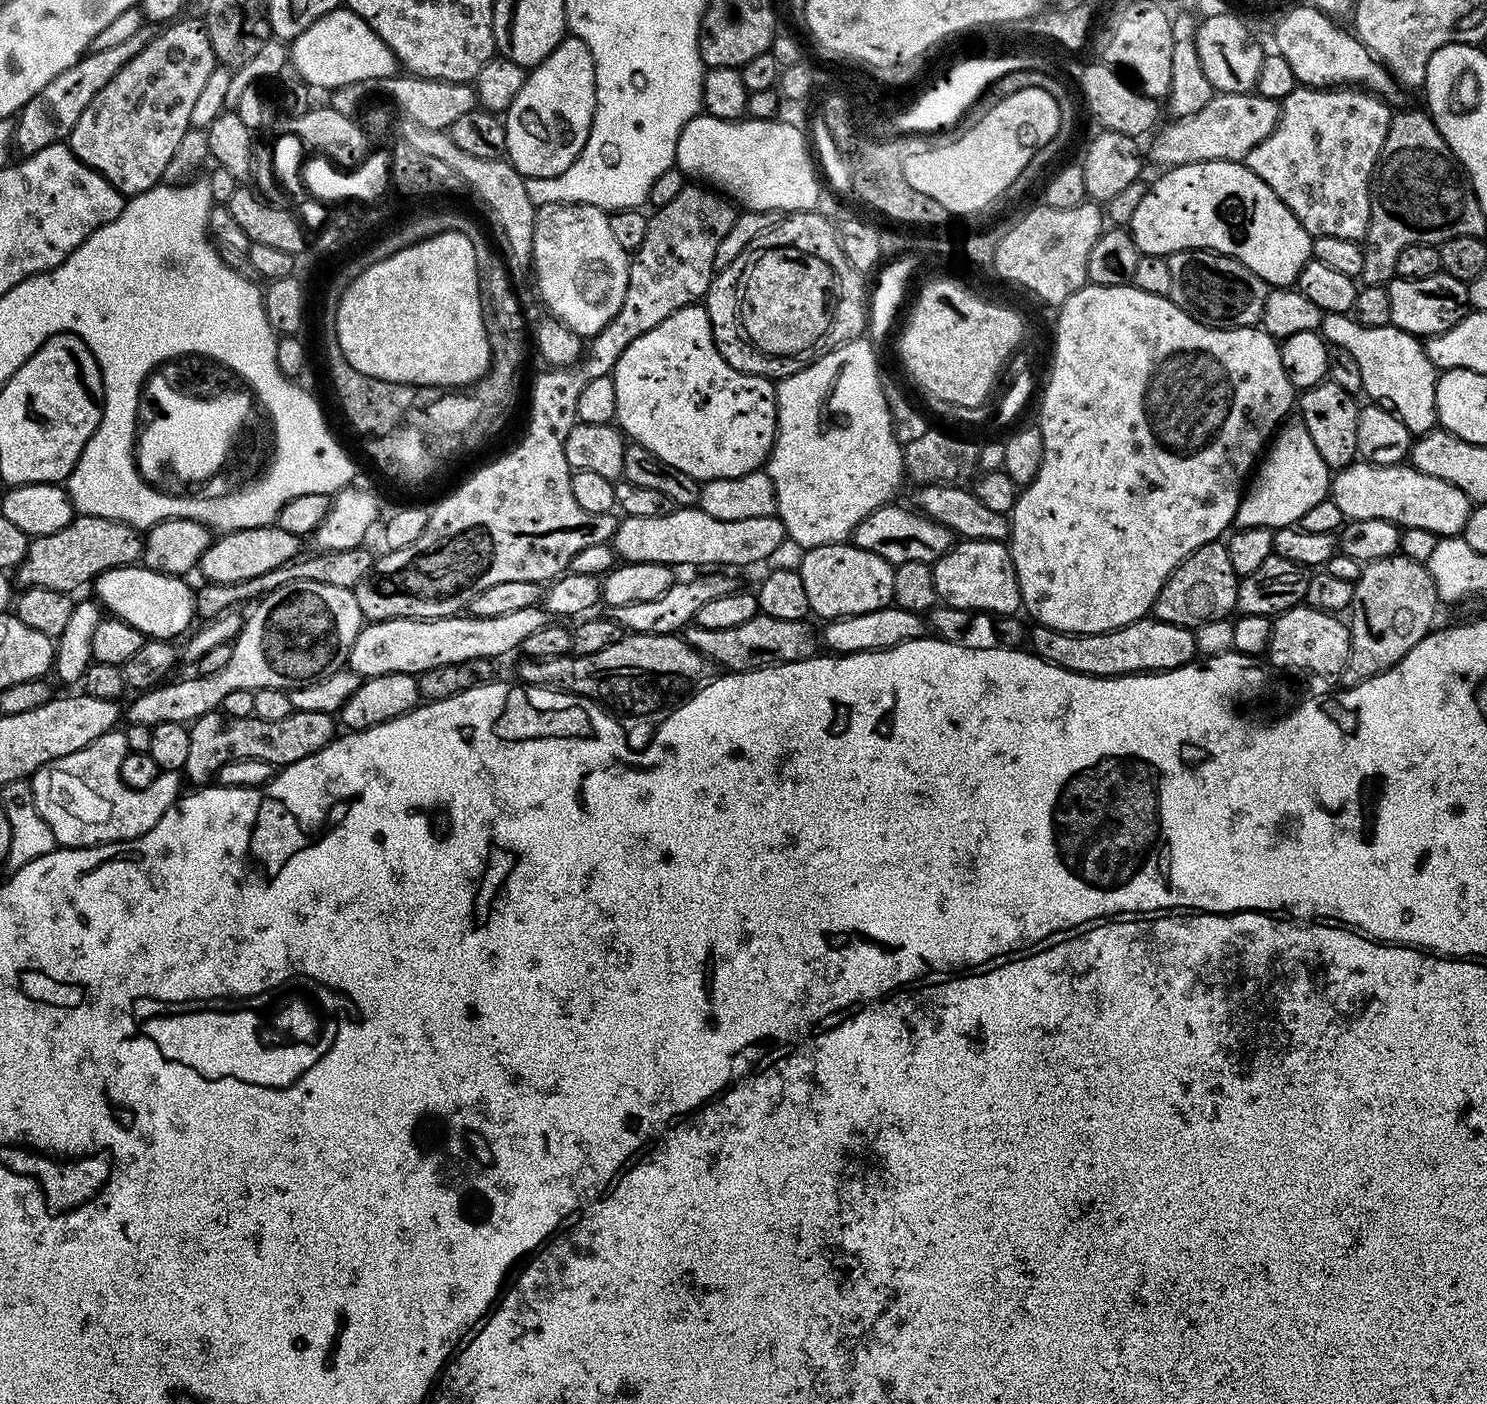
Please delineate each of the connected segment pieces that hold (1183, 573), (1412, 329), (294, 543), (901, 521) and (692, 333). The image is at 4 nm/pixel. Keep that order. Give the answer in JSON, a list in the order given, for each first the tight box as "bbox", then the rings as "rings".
[{"bbox":[1151,540,1241,630],"rings":[[[1211,540],[1198,546],[1166,578],[1158,598],[1152,604],[1151,615],[1162,622],[1193,630],[1211,620],[1227,620],[1236,612],[1236,595],[1241,577],[1230,562],[1227,543]]]},{"bbox":[1386,271,1470,338],"rings":[[[1441,271],[1430,278],[1410,278],[1401,280],[1393,278],[1386,285],[1390,294],[1390,318],[1391,325],[1403,332],[1409,332],[1410,335],[1417,338],[1427,338],[1437,336],[1462,322],[1462,318],[1468,315],[1470,309],[1468,306],[1468,285],[1465,281],[1454,278],[1450,274]]]},{"bbox":[198,523,301,584],"rings":[[[275,523],[228,530],[217,535],[209,544],[206,554],[202,554],[200,559],[198,572],[205,576],[203,579],[209,584],[241,584],[291,564],[301,555],[300,544],[301,537],[290,534],[290,530],[282,530]]]},{"bbox":[850,502,954,566],"rings":[[[889,502],[866,514],[866,518],[862,518],[862,522],[858,522],[858,526],[852,531],[850,543],[856,548],[870,550],[870,554],[878,554],[878,558],[886,558],[886,562],[894,566],[902,562],[935,564],[938,558],[952,549],[954,534],[923,512],[909,508],[899,508],[896,502]]]},{"bbox":[611,303,776,481],"rings":[[[699,303],[686,306],[654,330],[634,338],[611,374],[618,398],[615,423],[629,441],[640,444],[650,454],[662,458],[674,470],[690,474],[698,481],[738,478],[763,469],[776,441],[776,384],[766,376],[751,376],[734,370],[722,358],[714,342],[707,307]]]}]

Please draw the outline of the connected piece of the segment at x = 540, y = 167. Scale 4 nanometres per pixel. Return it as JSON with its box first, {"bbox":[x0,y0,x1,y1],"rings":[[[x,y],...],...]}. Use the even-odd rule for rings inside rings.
{"bbox":[503,34,596,178],"rings":[[[568,34],[565,35],[556,49],[549,56],[547,56],[541,64],[536,65],[535,68],[528,72],[528,80],[522,86],[522,90],[518,90],[518,98],[514,98],[514,102],[506,115],[503,117],[504,129],[506,130],[506,146],[504,147],[506,159],[508,163],[513,164],[515,168],[520,171],[520,175],[527,178],[533,176],[534,178],[550,178],[562,174],[566,169],[575,162],[578,154],[586,146],[588,135],[592,129],[592,119],[594,118],[594,110],[596,109],[596,67],[594,66],[594,58],[590,54],[590,50],[578,37]]]}

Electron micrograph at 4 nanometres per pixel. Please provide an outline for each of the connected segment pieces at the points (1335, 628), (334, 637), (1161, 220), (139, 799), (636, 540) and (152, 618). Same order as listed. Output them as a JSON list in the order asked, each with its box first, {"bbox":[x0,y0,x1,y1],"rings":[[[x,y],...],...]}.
[{"bbox":[1266,606,1352,676],"rings":[[[1297,606],[1286,610],[1272,622],[1272,637],[1266,653],[1267,663],[1273,669],[1301,668],[1316,676],[1336,676],[1343,673],[1352,649],[1352,633],[1349,625],[1340,621],[1339,615],[1318,608]]]},{"bbox":[126,580,366,728],"rings":[[[292,580],[288,584],[278,586],[273,592],[266,592],[255,601],[252,613],[247,613],[244,625],[239,634],[231,641],[232,653],[230,662],[218,670],[218,674],[201,676],[192,674],[189,680],[176,680],[159,684],[156,688],[141,691],[126,708],[128,724],[141,724],[153,728],[162,722],[178,722],[185,726],[191,725],[202,714],[215,712],[221,707],[233,690],[250,690],[257,688],[282,688],[291,690],[313,684],[316,680],[334,674],[339,668],[345,667],[348,655],[358,638],[360,629],[366,621],[358,606],[358,598],[351,588],[342,586],[326,586],[326,582],[310,582],[309,580]]]},{"bbox":[1130,160,1313,288],"rings":[[[1211,160],[1169,168],[1138,202],[1130,231],[1136,249],[1145,256],[1173,256],[1191,248],[1206,248],[1242,262],[1272,288],[1291,288],[1312,259],[1313,237],[1243,163]]]},{"bbox":[30,730,177,848],"rings":[[[113,730],[94,738],[90,746],[74,750],[74,754],[66,754],[66,758],[58,758],[32,773],[30,783],[38,814],[46,818],[57,845],[95,848],[98,844],[133,840],[152,829],[177,800],[175,772],[161,772],[146,790],[126,786],[120,767],[128,752],[123,731]]]},{"bbox":[612,506,788,568],"rings":[[[676,506],[662,518],[630,518],[624,516],[612,535],[612,551],[629,564],[658,562],[676,564],[729,564],[744,568],[747,564],[764,564],[774,549],[788,539],[786,526],[777,515],[766,518],[742,518],[742,522],[722,522],[710,518],[699,506]]]},{"bbox":[95,566,198,642],"rings":[[[143,566],[115,568],[96,577],[95,599],[105,613],[134,626],[145,638],[172,642],[177,639],[175,636],[183,637],[193,627],[192,615],[195,617],[198,612],[197,593],[194,588],[192,592],[188,582],[179,576],[168,576],[165,572],[155,572]]]}]

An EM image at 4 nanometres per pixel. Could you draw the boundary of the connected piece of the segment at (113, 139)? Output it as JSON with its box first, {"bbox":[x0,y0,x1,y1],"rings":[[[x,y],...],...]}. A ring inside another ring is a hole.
{"bbox":[66,20,218,198],"rings":[[[183,20],[169,23],[163,30],[157,31],[150,43],[141,52],[134,54],[134,58],[130,58],[126,62],[126,66],[122,66],[122,70],[118,70],[118,74],[114,74],[114,78],[110,82],[106,82],[106,86],[102,86],[102,90],[98,90],[94,102],[90,102],[90,106],[86,106],[86,110],[82,110],[82,118],[78,118],[78,123],[74,125],[74,130],[68,135],[66,141],[68,147],[72,149],[72,153],[80,161],[93,168],[98,174],[102,174],[106,178],[106,182],[110,182],[110,186],[117,188],[126,198],[142,194],[163,181],[163,171],[169,165],[170,158],[173,157],[174,150],[178,147],[178,142],[181,142],[182,136],[186,134],[188,128],[192,127],[190,114],[193,112],[195,104],[198,103],[198,97],[202,94],[206,81],[210,79],[210,74],[218,66],[216,55],[210,46],[210,38],[206,34],[203,23],[196,21],[195,24],[192,20]]]}

